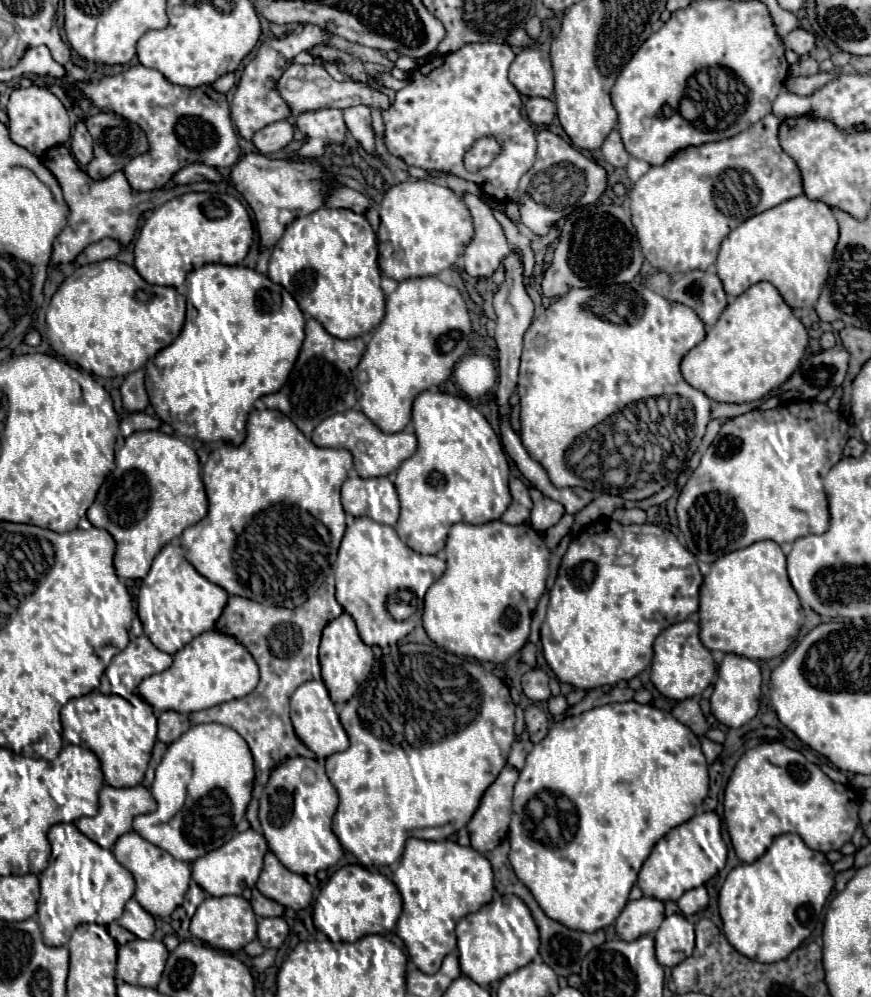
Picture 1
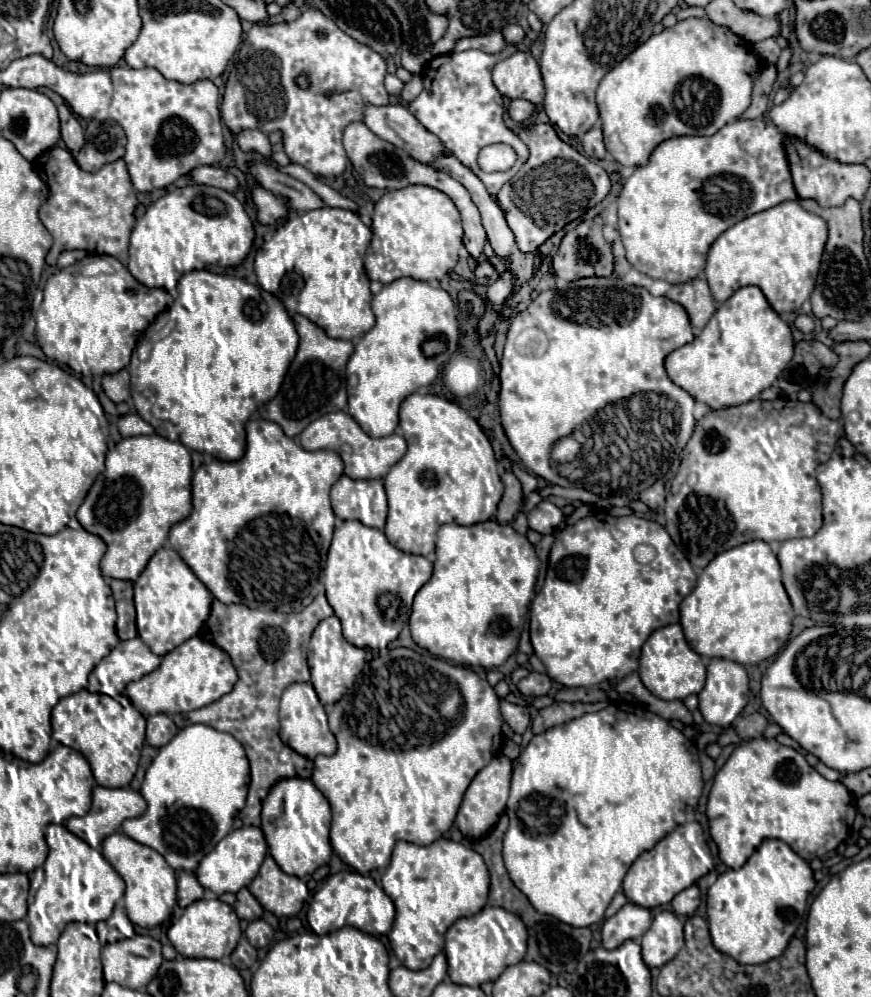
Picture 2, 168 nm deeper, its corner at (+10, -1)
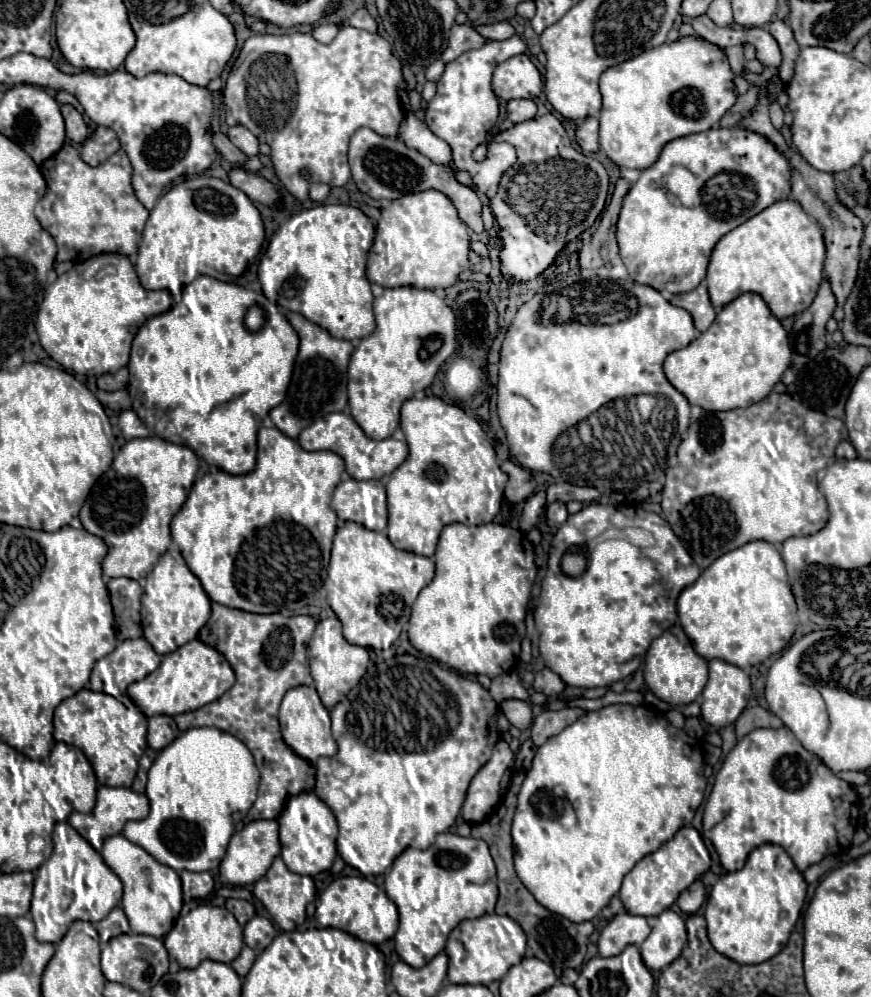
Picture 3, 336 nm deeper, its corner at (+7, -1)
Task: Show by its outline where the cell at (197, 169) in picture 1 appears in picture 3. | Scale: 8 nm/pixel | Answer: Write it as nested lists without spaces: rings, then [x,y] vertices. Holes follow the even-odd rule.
[[[231,169],[229,171],[229,183],[233,187],[241,189],[251,201],[273,205],[279,199],[275,187],[269,181],[265,181],[263,177],[257,177],[255,173],[249,173],[245,169]]]

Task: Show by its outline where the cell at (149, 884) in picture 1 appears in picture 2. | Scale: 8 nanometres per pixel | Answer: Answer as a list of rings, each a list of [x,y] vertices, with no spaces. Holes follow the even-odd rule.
[[[124,833],[108,835],[102,843],[102,855],[126,883],[124,907],[130,921],[144,929],[162,925],[172,915],[172,909],[176,905],[176,873],[166,863],[166,859],[158,851],[130,839]]]

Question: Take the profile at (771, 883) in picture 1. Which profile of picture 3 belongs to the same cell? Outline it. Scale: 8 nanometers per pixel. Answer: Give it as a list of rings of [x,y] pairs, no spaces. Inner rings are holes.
[[[771,843],[757,847],[741,871],[723,875],[709,893],[705,919],[711,945],[721,955],[745,965],[771,959],[785,947],[801,915],[805,895],[807,883],[803,873],[797,871],[787,851]]]

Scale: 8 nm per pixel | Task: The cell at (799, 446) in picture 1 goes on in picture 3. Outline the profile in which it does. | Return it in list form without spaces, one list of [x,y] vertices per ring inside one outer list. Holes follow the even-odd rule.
[[[771,393],[767,395],[763,401],[759,403],[753,403],[751,407],[747,409],[731,409],[731,411],[721,411],[721,413],[705,413],[701,419],[693,421],[691,427],[689,427],[689,435],[681,441],[679,445],[679,451],[677,451],[677,465],[667,469],[667,481],[665,481],[665,487],[663,487],[663,501],[661,501],[661,507],[663,507],[663,513],[671,525],[671,529],[675,531],[675,535],[679,537],[681,545],[689,551],[689,555],[693,557],[693,561],[705,569],[709,567],[717,557],[749,543],[749,541],[767,541],[767,543],[781,543],[789,537],[803,537],[803,535],[813,535],[817,531],[821,531],[827,523],[827,503],[825,503],[825,497],[823,493],[819,491],[817,487],[817,471],[819,469],[825,469],[827,463],[829,463],[829,455],[835,455],[835,447],[837,443],[843,439],[843,421],[841,419],[835,419],[835,417],[827,417],[825,413],[821,411],[813,411],[813,409],[807,409],[803,403],[797,401],[797,415],[795,415],[795,399],[789,397],[787,393]]]

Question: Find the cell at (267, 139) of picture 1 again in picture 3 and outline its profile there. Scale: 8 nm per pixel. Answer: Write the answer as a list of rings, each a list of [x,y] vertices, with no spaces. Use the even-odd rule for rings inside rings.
[[[235,125],[229,129],[229,139],[233,145],[237,145],[243,153],[247,153],[249,157],[259,155],[259,139],[243,125]]]

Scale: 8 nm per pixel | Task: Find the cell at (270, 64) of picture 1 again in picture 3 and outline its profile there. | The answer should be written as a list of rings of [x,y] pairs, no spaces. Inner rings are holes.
[[[339,25],[339,33],[331,45],[321,45],[309,33],[253,35],[245,41],[225,83],[225,121],[229,127],[245,125],[261,139],[261,143],[269,143],[271,159],[281,183],[293,197],[305,201],[309,193],[309,181],[299,175],[299,169],[307,167],[311,181],[341,187],[351,177],[347,145],[359,127],[369,127],[381,137],[397,135],[399,121],[405,116],[397,97],[399,81],[401,63],[393,55],[389,41],[365,29]]]

